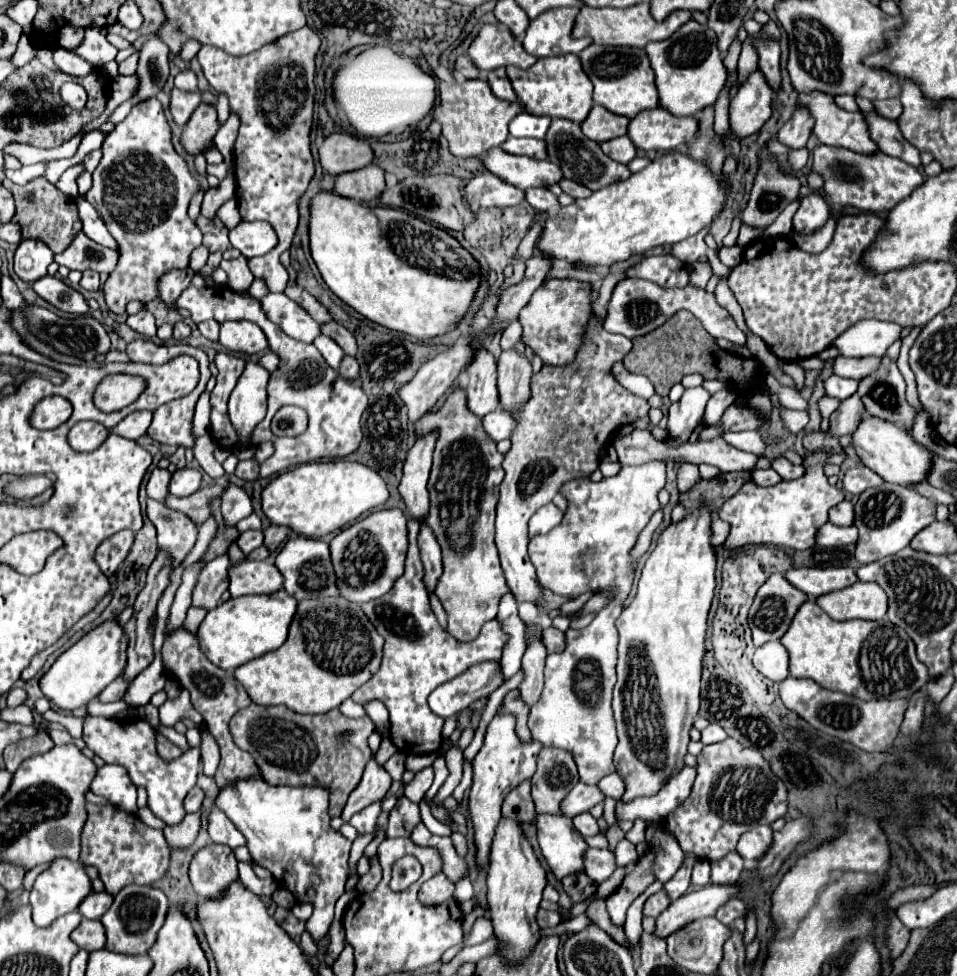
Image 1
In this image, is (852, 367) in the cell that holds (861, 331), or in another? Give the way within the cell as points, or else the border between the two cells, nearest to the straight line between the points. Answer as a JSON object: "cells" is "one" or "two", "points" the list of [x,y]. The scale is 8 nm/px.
{"cells":"two","points":[[841,355],[858,358],[865,358],[870,356],[881,357]]}

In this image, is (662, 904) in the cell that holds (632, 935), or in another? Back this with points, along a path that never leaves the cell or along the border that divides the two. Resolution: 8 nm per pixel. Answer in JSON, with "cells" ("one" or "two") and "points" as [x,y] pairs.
{"cells":"two","points":[[643,916],[643,907],[646,903],[646,900],[650,896],[652,896],[652,894],[655,894],[656,892],[659,892],[661,889],[663,889]]}

